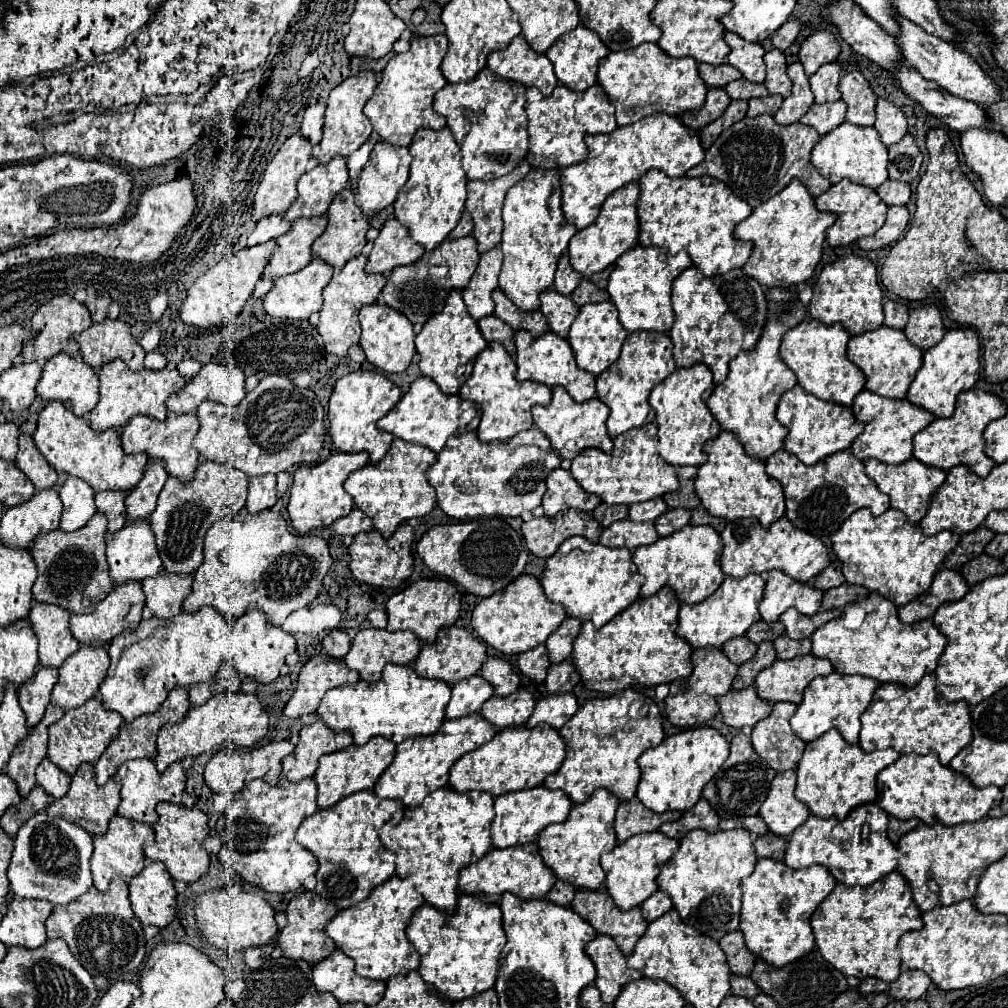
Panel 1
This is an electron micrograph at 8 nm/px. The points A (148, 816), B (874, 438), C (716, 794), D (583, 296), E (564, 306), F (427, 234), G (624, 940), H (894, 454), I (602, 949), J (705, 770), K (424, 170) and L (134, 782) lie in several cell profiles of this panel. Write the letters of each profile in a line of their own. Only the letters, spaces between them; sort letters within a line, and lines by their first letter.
A L
B H
C
D
E
F K
G
I
J

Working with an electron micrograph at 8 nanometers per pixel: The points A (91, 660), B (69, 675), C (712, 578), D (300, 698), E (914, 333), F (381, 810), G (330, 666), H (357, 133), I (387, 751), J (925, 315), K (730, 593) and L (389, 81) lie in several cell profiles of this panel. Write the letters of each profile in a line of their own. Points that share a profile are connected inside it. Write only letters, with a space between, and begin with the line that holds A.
A B
C
D G
E J
F
H
I
K
L

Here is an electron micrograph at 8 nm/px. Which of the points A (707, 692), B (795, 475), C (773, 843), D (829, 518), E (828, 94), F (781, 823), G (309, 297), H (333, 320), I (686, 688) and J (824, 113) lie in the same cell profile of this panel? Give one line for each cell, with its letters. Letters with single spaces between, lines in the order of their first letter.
A I
B D
C
E
F
G
H
J

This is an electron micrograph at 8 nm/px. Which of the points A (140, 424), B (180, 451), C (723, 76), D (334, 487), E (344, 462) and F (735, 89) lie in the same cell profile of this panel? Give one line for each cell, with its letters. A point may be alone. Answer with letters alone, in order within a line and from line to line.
A B
C
D E
F

